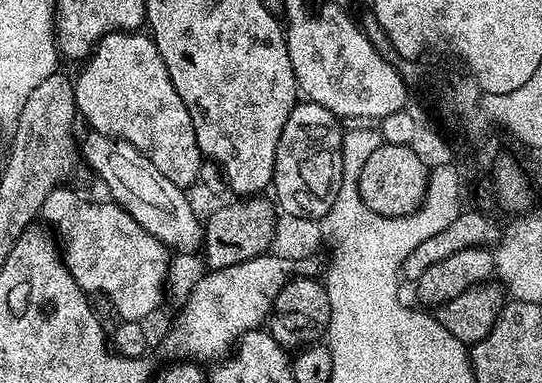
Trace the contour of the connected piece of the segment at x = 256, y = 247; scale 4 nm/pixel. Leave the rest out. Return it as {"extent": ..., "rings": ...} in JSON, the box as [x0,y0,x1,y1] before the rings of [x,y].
{"extent":[203,195,279,269],"rings":[[[254,195],[233,199],[230,205],[221,203],[216,211],[204,218],[203,254],[209,269],[235,267],[235,263],[247,263],[247,259],[263,257],[270,252],[279,213],[274,202],[270,198],[269,202],[267,198],[265,195]]]}

